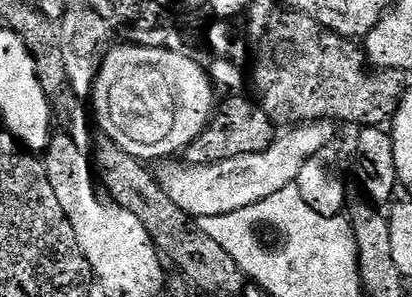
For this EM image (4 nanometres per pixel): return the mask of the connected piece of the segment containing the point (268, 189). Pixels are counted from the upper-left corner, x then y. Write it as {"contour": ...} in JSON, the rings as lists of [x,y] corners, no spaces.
{"contour":[[[332,120],[300,124],[284,132],[289,134],[277,136],[265,151],[205,166],[189,165],[175,157],[166,158],[155,163],[154,173],[162,192],[166,192],[166,196],[170,196],[170,200],[174,200],[189,218],[199,220],[206,216],[224,216],[250,204],[258,204],[266,200],[266,196],[274,196],[274,192],[282,192],[282,188],[293,185],[306,160],[323,155],[324,149],[335,140],[336,126]]]}

